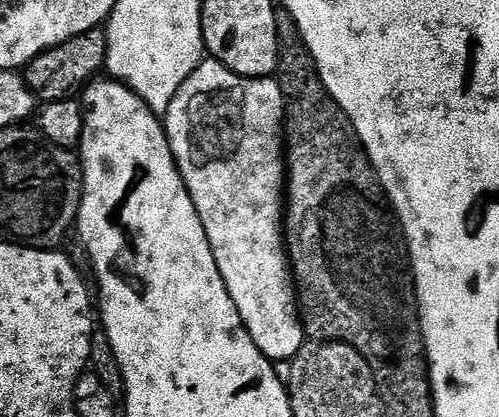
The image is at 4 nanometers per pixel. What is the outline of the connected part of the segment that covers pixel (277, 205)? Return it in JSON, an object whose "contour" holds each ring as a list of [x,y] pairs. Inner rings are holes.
{"contour":[[[207,57],[203,59],[192,77],[178,91],[172,101],[172,105],[166,110],[164,116],[166,135],[170,139],[170,148],[174,154],[174,160],[178,163],[178,171],[182,174],[182,180],[190,191],[192,201],[198,210],[202,224],[206,229],[206,236],[212,245],[216,263],[224,277],[224,283],[238,309],[238,315],[242,318],[246,332],[252,337],[252,341],[263,351],[266,358],[271,361],[278,359],[293,360],[307,342],[306,332],[302,329],[300,318],[300,304],[298,293],[290,265],[290,257],[284,234],[284,196],[288,191],[288,148],[286,146],[286,95],[282,91],[282,84],[277,78],[245,79],[232,69],[228,69],[219,59]]]}

